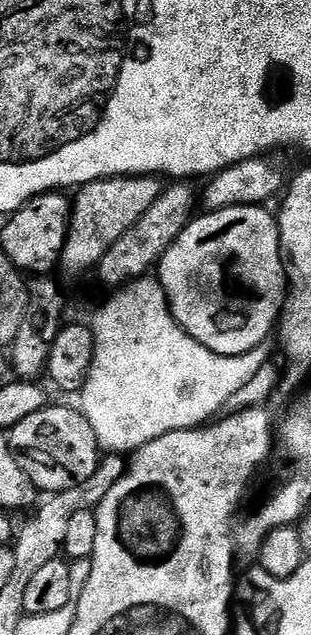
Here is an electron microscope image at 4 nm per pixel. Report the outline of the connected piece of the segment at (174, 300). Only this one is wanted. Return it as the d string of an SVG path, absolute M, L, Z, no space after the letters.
M236 205L198 215L161 255L161 263L155 269L155 276L161 279L161 288L165 291L169 315L192 340L219 356L238 356L262 347L264 340L274 335L281 307L285 305L287 281L281 239L274 213L267 209Z

